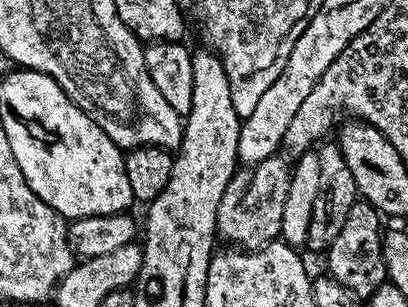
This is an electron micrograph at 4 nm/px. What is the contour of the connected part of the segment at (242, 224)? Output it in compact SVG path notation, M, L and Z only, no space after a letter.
M283 155L266 158L253 167L248 177L243 174L233 176L222 202L218 206L216 231L221 241L229 240L229 245L240 250L259 250L273 243L282 230L282 210L286 207L286 196L290 194L293 165Z

